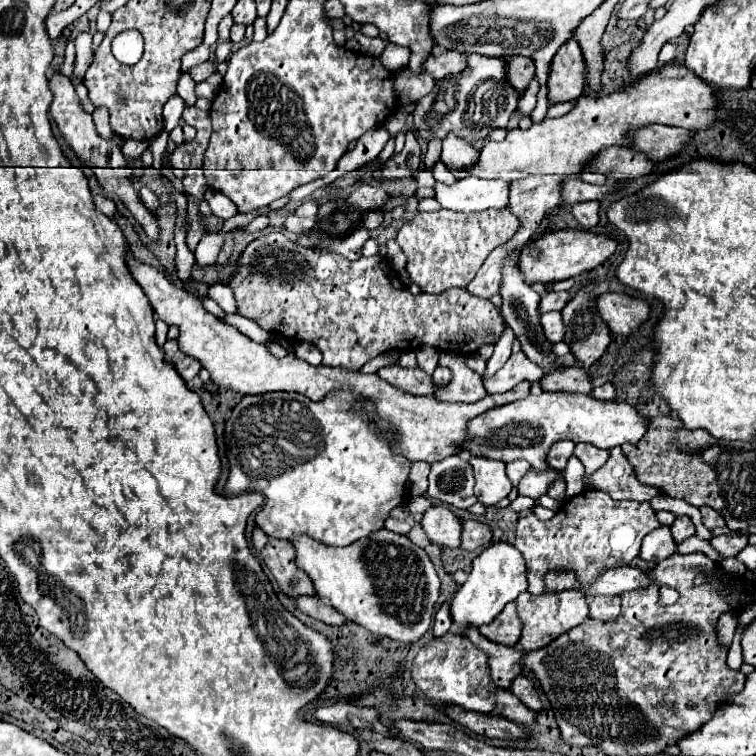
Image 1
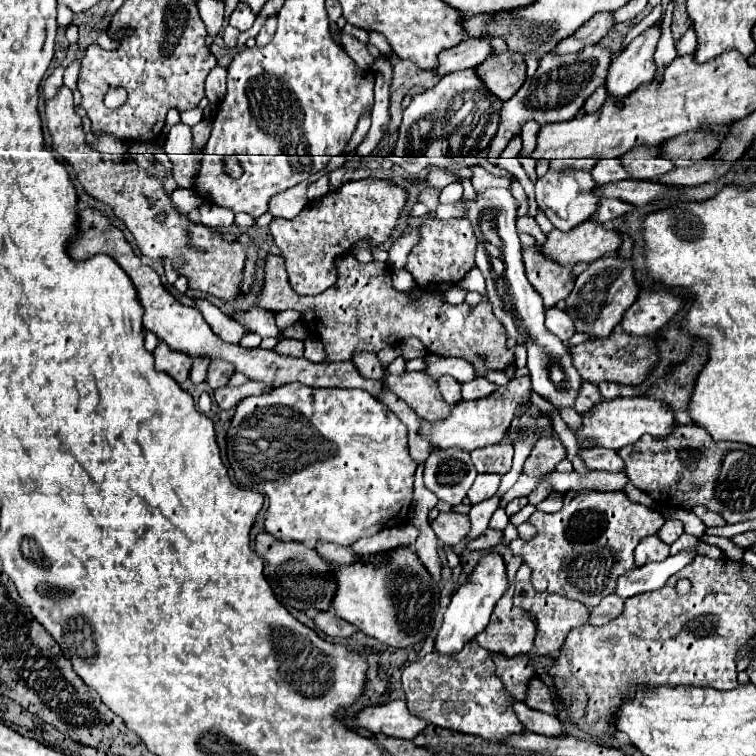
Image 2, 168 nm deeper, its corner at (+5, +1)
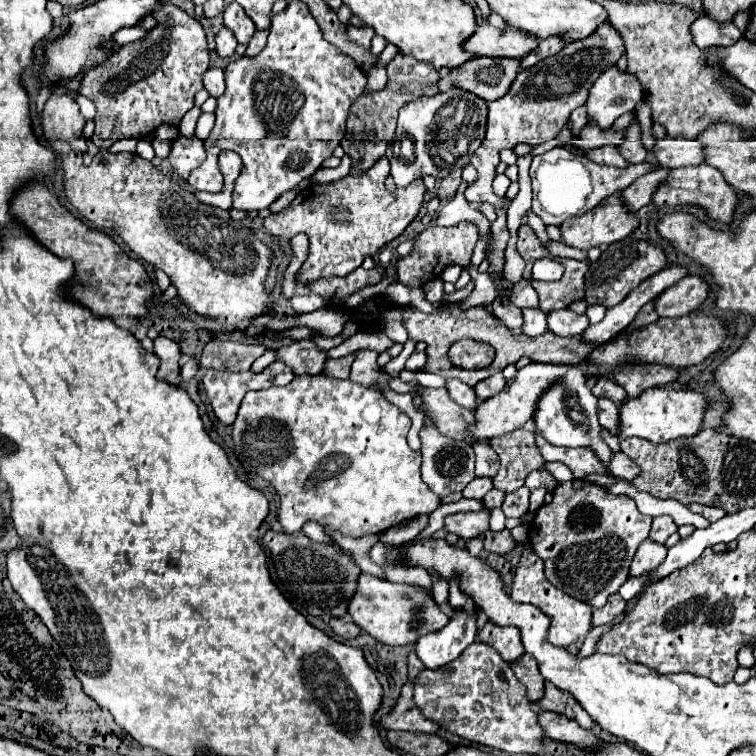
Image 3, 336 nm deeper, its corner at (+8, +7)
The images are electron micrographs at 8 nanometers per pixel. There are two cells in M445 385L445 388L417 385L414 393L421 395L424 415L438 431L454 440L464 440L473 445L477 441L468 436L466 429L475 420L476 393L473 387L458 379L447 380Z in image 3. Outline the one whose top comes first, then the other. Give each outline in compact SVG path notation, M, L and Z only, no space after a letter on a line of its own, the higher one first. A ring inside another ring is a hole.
M458 379L447 380L445 385L447 392L451 400L454 400L454 403L467 408L467 410L474 411L478 401L473 387Z
M417 385L414 393L421 395L422 405L425 408L424 415L444 436L464 440L471 445L477 442L466 433L467 427L474 423L474 411L454 403L446 387L425 388Z

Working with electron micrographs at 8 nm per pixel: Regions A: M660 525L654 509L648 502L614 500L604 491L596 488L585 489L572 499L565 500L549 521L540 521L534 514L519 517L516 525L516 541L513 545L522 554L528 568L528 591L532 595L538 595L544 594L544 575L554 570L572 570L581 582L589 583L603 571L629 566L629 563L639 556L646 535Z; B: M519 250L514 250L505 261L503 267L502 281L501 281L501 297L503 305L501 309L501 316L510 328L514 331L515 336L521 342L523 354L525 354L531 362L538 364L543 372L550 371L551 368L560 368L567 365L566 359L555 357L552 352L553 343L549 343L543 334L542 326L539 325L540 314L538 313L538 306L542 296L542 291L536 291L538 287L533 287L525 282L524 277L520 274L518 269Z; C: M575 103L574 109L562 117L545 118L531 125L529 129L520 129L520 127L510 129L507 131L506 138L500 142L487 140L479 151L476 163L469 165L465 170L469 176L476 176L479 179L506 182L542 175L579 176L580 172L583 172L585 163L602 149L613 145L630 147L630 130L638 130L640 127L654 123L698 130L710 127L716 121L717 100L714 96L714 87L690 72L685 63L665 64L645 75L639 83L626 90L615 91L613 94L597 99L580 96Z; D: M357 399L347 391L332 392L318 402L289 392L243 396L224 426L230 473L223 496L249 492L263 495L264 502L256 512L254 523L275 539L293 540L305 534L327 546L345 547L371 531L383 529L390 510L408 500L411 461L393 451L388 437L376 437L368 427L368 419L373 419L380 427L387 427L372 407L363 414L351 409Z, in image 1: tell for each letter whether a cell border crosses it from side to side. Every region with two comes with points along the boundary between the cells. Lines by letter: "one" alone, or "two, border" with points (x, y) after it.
A: one
B: one
C: one
D: one

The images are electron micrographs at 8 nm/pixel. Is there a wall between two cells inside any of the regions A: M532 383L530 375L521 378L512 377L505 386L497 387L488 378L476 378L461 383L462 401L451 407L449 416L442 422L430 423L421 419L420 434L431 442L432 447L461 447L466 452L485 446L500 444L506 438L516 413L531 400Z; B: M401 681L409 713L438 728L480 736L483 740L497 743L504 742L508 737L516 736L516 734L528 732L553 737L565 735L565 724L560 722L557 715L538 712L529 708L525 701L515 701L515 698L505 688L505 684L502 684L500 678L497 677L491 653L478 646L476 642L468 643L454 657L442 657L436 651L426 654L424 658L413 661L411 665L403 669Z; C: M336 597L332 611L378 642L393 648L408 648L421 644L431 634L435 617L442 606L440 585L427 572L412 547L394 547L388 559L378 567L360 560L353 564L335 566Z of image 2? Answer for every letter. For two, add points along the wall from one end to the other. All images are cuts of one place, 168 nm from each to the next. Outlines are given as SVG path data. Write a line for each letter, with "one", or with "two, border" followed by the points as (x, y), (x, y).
A: two, border (498, 387), (487, 396), (481, 397), (478, 400), (462, 400)
B: two, border (516, 701), (512, 707), (516, 716), (528, 731)
C: one

